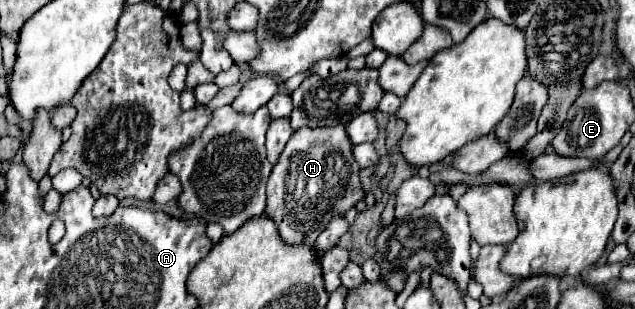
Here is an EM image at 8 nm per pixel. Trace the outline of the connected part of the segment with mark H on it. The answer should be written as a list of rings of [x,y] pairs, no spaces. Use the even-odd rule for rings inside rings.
[[[345,124],[327,126],[327,128],[305,128],[303,126],[297,132],[293,132],[293,136],[287,142],[285,150],[281,152],[277,164],[273,166],[273,172],[267,180],[265,212],[269,216],[273,216],[277,228],[279,228],[279,234],[285,242],[315,244],[319,232],[323,230],[323,224],[327,224],[327,216],[333,216],[331,212],[335,208],[337,208],[337,212],[347,212],[363,198],[365,198],[365,192],[363,192],[361,180],[359,180],[359,164],[353,158],[353,144],[345,132]]]

